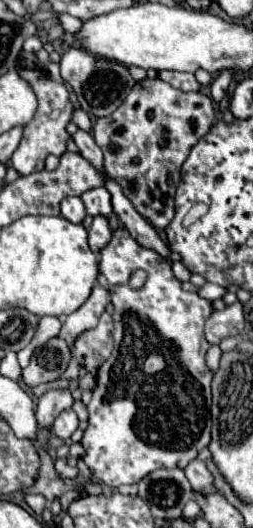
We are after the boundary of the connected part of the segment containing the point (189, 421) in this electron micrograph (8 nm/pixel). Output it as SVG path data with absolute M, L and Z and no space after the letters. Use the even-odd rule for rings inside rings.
M125 227L117 229L109 241L109 245L99 251L99 285L103 285L105 289L109 289L111 293L111 303L115 307L113 311L113 321L115 321L115 331L113 331L113 337L115 337L115 349L111 353L111 357L99 367L99 373L97 373L97 385L93 389L93 397L87 405L87 411L89 411L89 427L85 429L85 435L81 439L81 445L85 447L85 455L83 455L83 461L85 465L91 469L91 473L105 485L117 489L119 485L131 485L131 483L139 483L143 477L147 477L151 471L155 469L171 469L171 467L177 467L179 469L185 469L201 449L205 449L211 441L211 413L209 413L209 405L211 405L211 379L213 379L213 373L207 369L205 365L205 353L209 349L209 343L203 335L203 325L205 325L205 319L213 313L213 307L207 299L201 299L197 293L189 293L189 291L183 291L181 289L181 283L173 277L173 271L171 271L171 265L165 263L157 253L153 253L151 249L145 249L141 245L137 245L137 241L133 241L133 237L129 235L129 231ZM137 269L143 269L147 271L147 281L141 289L131 289L129 287L129 277L133 271Z

